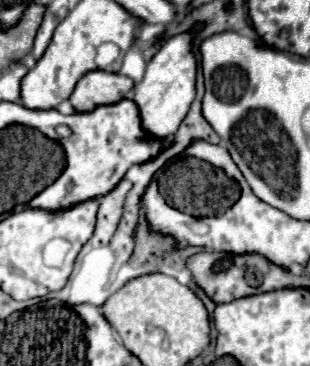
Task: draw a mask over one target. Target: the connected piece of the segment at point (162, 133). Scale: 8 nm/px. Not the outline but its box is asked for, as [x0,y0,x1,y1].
[134,31,196,137]

